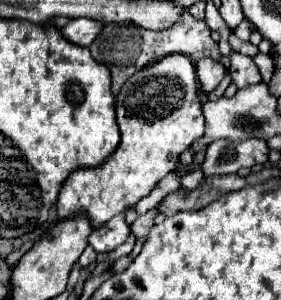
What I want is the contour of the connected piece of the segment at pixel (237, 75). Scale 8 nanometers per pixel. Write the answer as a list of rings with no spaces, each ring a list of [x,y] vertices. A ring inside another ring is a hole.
[[[234,52],[230,56],[230,76],[232,76],[232,82],[238,88],[244,88],[248,84],[260,84],[262,82],[260,70],[254,64],[254,60],[250,56],[242,56],[238,52]]]

